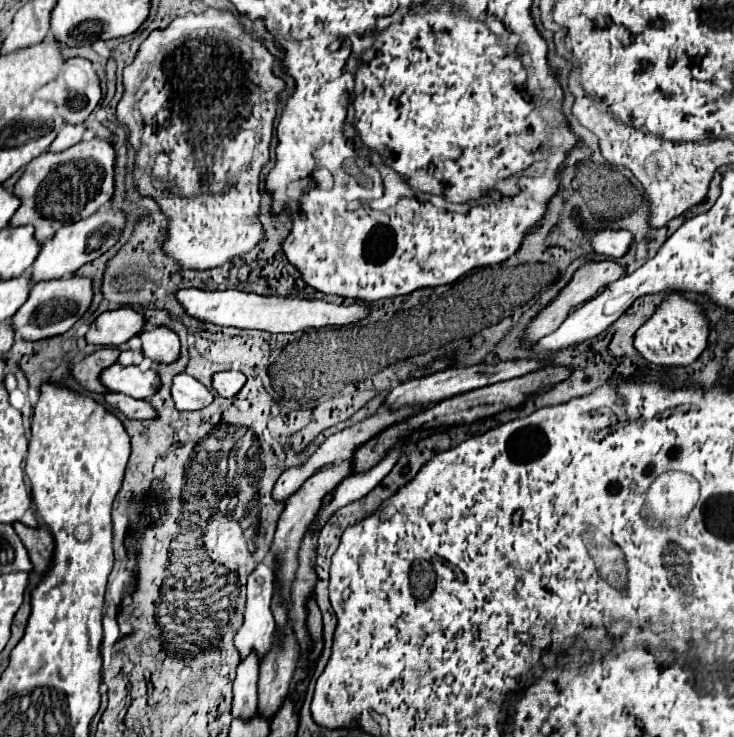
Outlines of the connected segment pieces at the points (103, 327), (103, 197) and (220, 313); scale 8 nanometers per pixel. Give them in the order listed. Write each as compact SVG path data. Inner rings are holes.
M118 308L100 314L86 334L88 344L96 346L120 346L144 330L146 318L132 308Z
M104 138L82 140L64 152L40 154L26 166L22 178L14 186L14 194L22 200L22 204L12 216L10 226L32 224L36 228L36 240L44 244L62 226L70 226L72 222L92 216L102 204L112 198L114 166L114 146Z
M180 290L178 300L184 306L184 310L198 320L220 324L220 326L236 326L236 328L246 328L246 330L266 330L272 334L292 334L298 330L306 328L324 328L324 326L346 326L360 322L370 314L370 306L364 302L354 302L350 306L346 304L332 304L326 300L304 300L304 298L280 298L280 296L258 296L258 294L248 294L240 290L224 290L224 292L204 292L204 290Z

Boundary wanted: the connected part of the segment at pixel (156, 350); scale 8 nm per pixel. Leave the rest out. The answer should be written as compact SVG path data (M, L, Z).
M154 328L152 332L142 332L142 350L146 354L146 358L150 358L152 362L158 364L172 364L178 360L180 356L180 340L176 336L176 332L172 332L170 328Z

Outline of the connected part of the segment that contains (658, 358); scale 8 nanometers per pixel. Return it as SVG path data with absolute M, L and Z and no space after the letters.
M672 292L666 296L662 306L656 308L652 318L638 328L638 332L634 336L634 346L652 364L688 366L706 348L708 324L710 322L706 322L706 314L704 314L704 308L700 304L684 298L678 292Z

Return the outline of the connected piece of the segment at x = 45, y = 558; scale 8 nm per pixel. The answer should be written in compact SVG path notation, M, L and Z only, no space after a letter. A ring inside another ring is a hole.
M20 522L14 524L14 530L28 550L28 556L34 564L34 572L44 576L52 564L52 554L54 554L52 534L48 534L42 526L40 528L26 528Z

